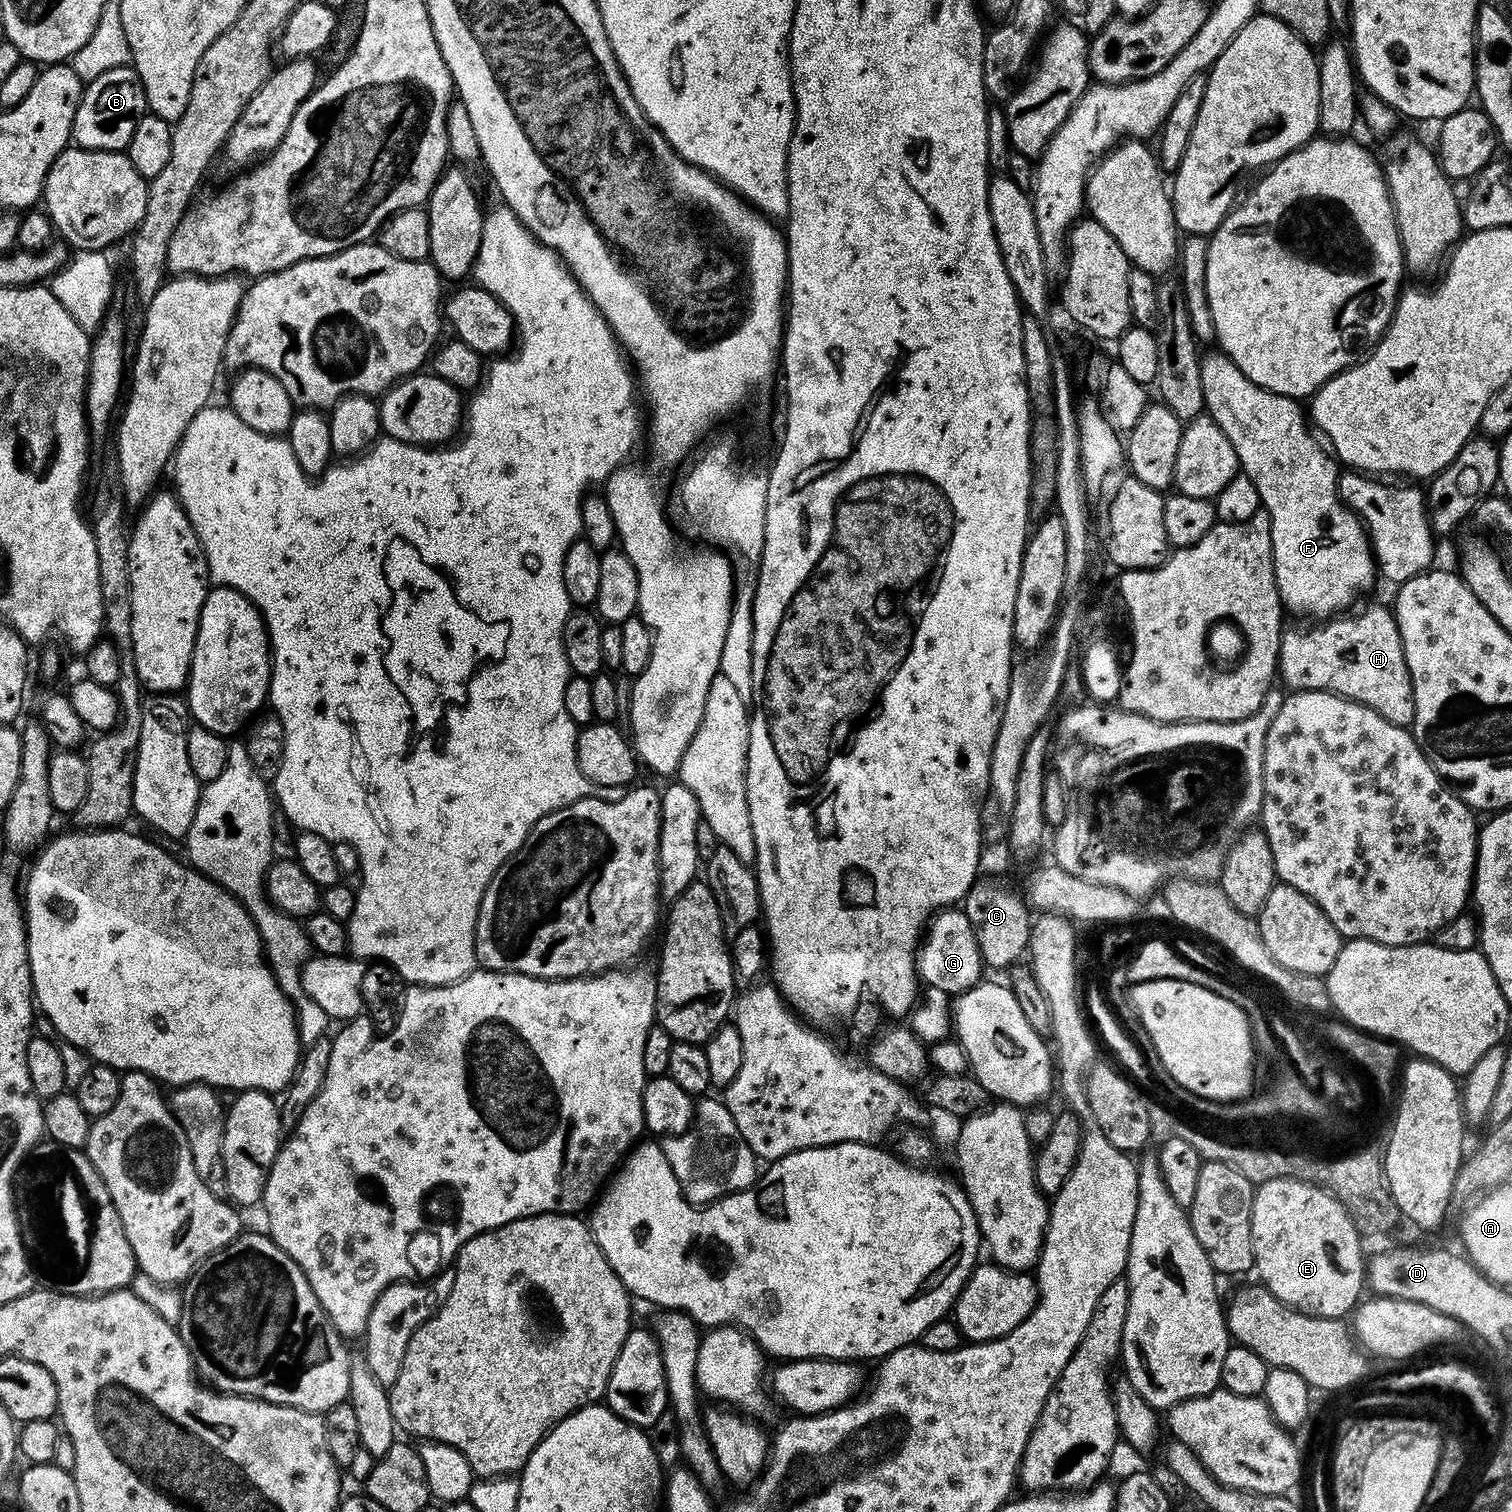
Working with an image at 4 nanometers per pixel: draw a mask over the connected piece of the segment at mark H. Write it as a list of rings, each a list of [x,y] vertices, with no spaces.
[[[1368,604],[1361,612],[1348,615],[1340,614],[1312,626],[1316,628],[1292,628],[1289,632],[1287,629],[1281,635],[1278,676],[1284,679],[1283,687],[1298,692],[1332,692],[1335,696],[1345,696],[1374,710],[1386,718],[1386,722],[1408,728],[1414,718],[1414,690],[1393,609]]]

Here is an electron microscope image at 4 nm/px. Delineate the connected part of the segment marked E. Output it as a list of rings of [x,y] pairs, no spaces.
[[[1274,1178],[1265,1184],[1255,1185],[1252,1193],[1252,1241],[1254,1242],[1254,1258],[1256,1259],[1255,1275],[1260,1275],[1258,1277],[1259,1283],[1268,1288],[1270,1294],[1274,1294],[1274,1298],[1278,1298],[1283,1304],[1289,1304],[1291,1308],[1296,1308],[1308,1316],[1338,1320],[1347,1317],[1347,1312],[1349,1311],[1349,1315],[1361,1303],[1360,1291],[1365,1291],[1366,1288],[1366,1252],[1360,1249],[1362,1237],[1360,1231],[1354,1226],[1350,1214],[1342,1206],[1342,1202],[1338,1202],[1338,1198],[1330,1195],[1325,1188],[1319,1188],[1317,1184],[1307,1184],[1304,1180],[1291,1180],[1290,1178]]]

